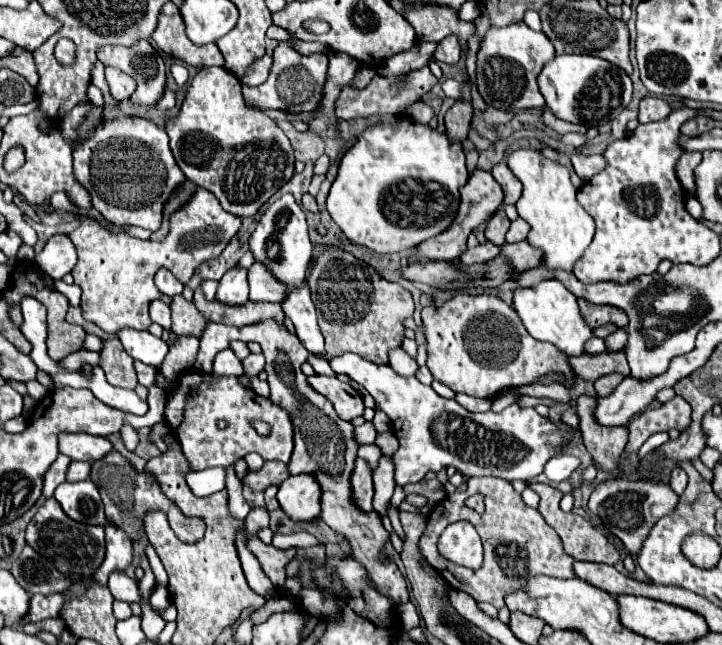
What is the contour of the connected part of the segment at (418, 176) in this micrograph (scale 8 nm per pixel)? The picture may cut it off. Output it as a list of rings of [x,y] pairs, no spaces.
[[[402,121],[400,127],[374,125],[368,127],[358,137],[356,145],[344,153],[326,199],[326,209],[350,241],[364,245],[374,253],[390,255],[416,247],[420,241],[448,229],[460,205],[460,187],[468,183],[468,177],[470,173],[466,171],[462,145],[448,141],[444,133],[412,121]]]

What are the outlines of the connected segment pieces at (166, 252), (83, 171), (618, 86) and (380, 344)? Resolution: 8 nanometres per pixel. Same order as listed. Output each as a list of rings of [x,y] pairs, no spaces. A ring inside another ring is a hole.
[[[198,187],[194,191],[194,195],[176,213],[172,213],[170,231],[164,237],[164,241],[160,241],[160,243],[142,241],[142,239],[134,239],[134,237],[122,237],[122,235],[112,235],[106,229],[102,229],[92,217],[82,215],[78,229],[70,233],[70,239],[72,239],[72,243],[76,245],[76,251],[78,251],[78,263],[72,269],[72,277],[74,277],[74,283],[82,287],[82,315],[84,315],[84,319],[96,323],[106,333],[118,333],[124,327],[148,329],[150,323],[152,323],[150,317],[148,317],[148,305],[150,305],[152,299],[158,297],[158,295],[154,295],[154,273],[156,273],[156,269],[166,267],[180,281],[186,283],[200,263],[204,263],[208,259],[216,259],[224,251],[228,241],[238,233],[240,225],[242,225],[242,219],[232,217],[232,213],[224,211],[222,205],[216,201],[216,195],[212,195],[208,189],[202,189],[202,187]],[[182,261],[188,261],[188,279],[180,277]]]
[[[102,119],[96,125],[94,135],[88,141],[82,141],[74,149],[74,175],[90,191],[92,205],[98,209],[104,219],[114,225],[138,225],[150,231],[156,231],[162,221],[162,205],[170,193],[184,181],[184,173],[174,161],[174,155],[168,145],[168,135],[152,121],[146,119]]]
[[[556,55],[540,71],[538,87],[546,99],[546,107],[550,107],[556,117],[586,127],[616,119],[632,99],[630,77],[620,67],[592,55]]]
[[[314,245],[314,261],[308,279],[318,311],[318,325],[326,339],[326,353],[340,355],[352,351],[372,363],[388,363],[388,351],[400,347],[404,341],[404,319],[414,313],[410,291],[384,279],[352,253],[332,245]]]

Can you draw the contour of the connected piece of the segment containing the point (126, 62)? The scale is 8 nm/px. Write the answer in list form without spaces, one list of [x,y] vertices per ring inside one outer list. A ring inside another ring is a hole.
[[[138,41],[132,47],[106,45],[98,49],[98,59],[104,65],[128,73],[136,81],[136,91],[130,101],[138,107],[154,107],[166,89],[166,65],[162,55],[148,43]]]

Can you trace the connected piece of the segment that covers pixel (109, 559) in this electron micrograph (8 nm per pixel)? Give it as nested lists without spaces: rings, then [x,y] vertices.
[[[106,523],[104,527],[106,527],[106,559],[92,577],[96,585],[106,585],[110,573],[126,571],[126,567],[130,567],[134,559],[132,541],[128,539],[128,535],[110,523]]]

